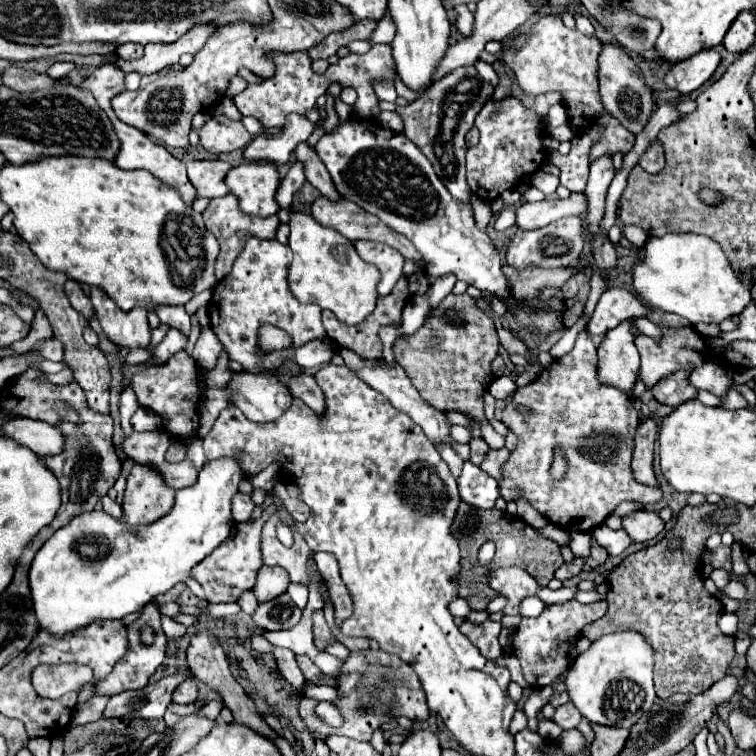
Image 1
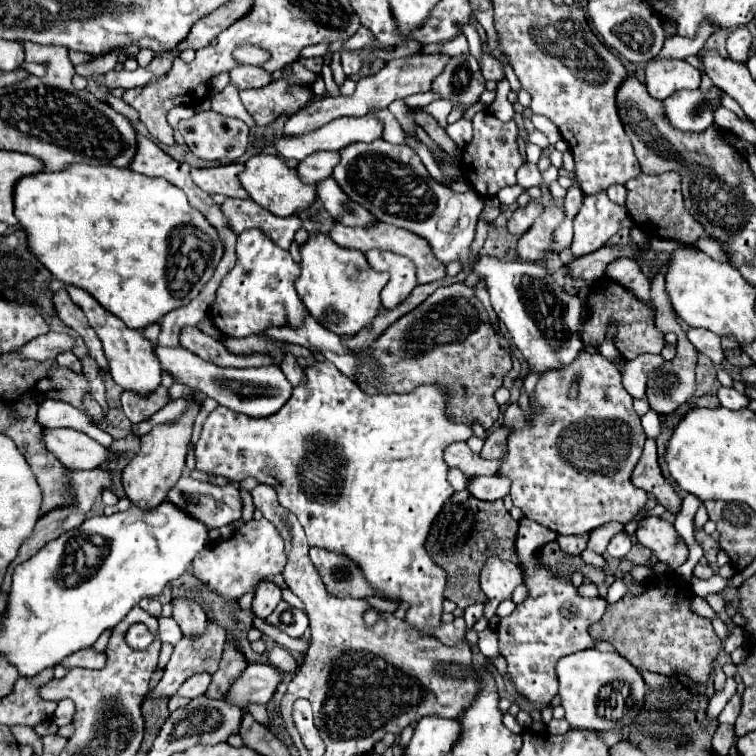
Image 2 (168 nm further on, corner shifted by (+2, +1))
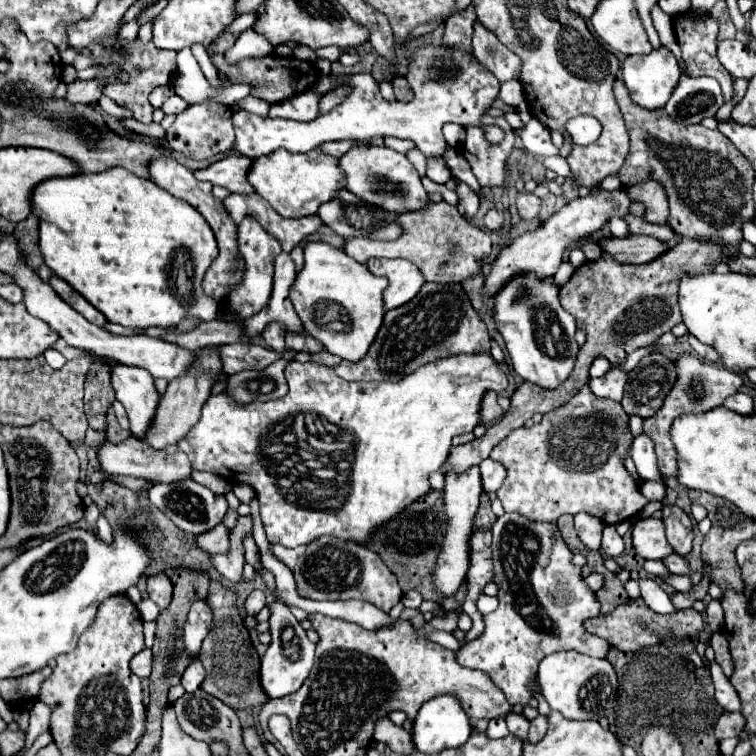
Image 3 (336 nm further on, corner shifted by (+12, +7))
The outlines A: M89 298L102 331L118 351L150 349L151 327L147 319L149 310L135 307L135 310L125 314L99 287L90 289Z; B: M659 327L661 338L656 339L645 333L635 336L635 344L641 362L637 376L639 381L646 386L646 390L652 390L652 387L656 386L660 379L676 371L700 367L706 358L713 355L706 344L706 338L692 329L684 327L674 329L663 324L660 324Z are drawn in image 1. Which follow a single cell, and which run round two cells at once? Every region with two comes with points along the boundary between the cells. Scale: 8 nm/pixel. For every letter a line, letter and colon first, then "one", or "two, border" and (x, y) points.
A: one
B: one

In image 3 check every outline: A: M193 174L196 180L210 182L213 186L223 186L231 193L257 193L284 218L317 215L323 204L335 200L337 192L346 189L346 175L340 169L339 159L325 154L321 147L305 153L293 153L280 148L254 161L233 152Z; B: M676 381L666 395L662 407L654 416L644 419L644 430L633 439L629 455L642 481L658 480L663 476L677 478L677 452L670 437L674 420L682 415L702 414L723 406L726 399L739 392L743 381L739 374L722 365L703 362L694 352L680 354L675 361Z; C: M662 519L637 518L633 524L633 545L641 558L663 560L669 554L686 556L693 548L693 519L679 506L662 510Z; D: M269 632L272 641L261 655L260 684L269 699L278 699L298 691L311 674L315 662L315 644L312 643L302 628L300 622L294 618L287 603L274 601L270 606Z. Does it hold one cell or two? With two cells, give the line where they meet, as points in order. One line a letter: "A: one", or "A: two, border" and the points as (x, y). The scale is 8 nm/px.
A: two, border (253, 161), (247, 172), (246, 179), (255, 192)
B: two, border (643, 432), (652, 443), (657, 469), (661, 475)
C: two, border (661, 519), (667, 542), (673, 553)
D: one

